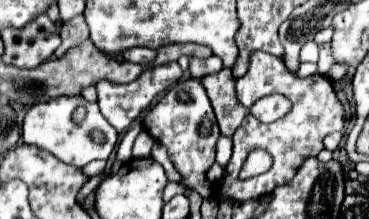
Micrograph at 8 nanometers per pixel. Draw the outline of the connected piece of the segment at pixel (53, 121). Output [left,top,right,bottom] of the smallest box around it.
[22,97,118,167]

